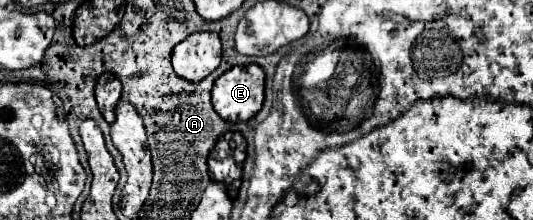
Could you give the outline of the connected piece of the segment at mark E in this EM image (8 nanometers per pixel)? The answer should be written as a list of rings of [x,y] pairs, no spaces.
[[[245,64],[245,66],[233,66],[231,70],[227,70],[223,76],[219,76],[213,84],[211,90],[211,98],[213,98],[213,108],[215,112],[231,124],[237,122],[247,122],[251,120],[263,106],[263,98],[265,98],[265,74],[257,64]]]

